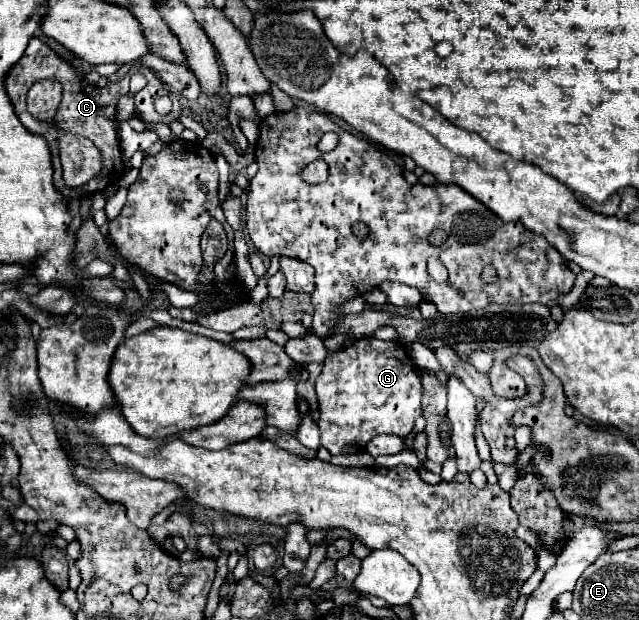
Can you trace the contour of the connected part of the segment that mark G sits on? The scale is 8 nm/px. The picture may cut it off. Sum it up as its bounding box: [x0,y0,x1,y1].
[316,336,422,454]

